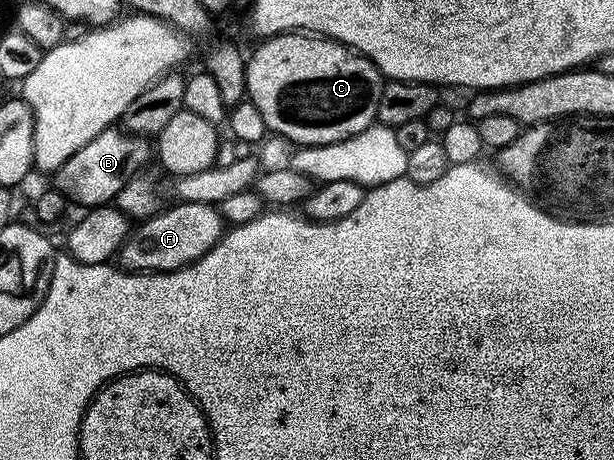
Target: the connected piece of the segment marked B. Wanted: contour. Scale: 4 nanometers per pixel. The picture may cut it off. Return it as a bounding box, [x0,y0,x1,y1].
[53,127,153,209]

